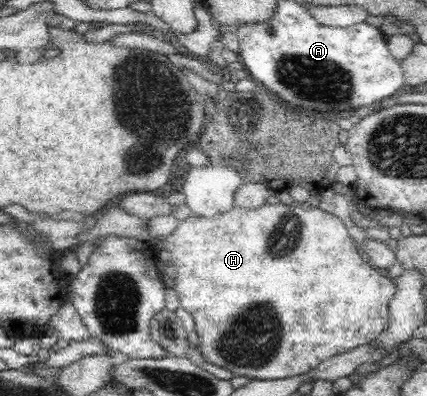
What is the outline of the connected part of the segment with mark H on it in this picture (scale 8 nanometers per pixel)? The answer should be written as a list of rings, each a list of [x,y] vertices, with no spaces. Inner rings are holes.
[[[263,205],[263,207],[231,207],[231,211],[223,211],[213,216],[191,215],[184,221],[178,221],[175,231],[163,237],[164,253],[169,263],[173,264],[176,276],[172,282],[174,290],[179,296],[181,306],[193,316],[195,331],[200,337],[198,349],[207,363],[219,365],[229,369],[233,376],[249,377],[251,380],[280,380],[292,378],[312,369],[331,356],[336,356],[376,340],[385,330],[389,322],[389,301],[396,292],[396,283],[391,278],[383,277],[379,270],[373,271],[357,253],[355,243],[351,241],[345,225],[333,217],[333,214],[325,213],[320,208],[301,209],[301,206],[289,205]],[[275,271],[307,271],[295,277],[289,273],[275,273]]]

